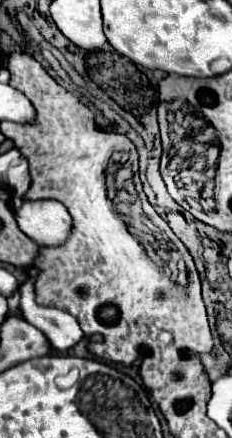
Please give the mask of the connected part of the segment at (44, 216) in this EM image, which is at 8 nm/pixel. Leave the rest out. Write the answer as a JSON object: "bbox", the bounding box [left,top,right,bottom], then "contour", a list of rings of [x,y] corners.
{"bbox":[16,199,72,247],"contour":[[[22,199],[22,207],[16,211],[16,221],[20,231],[40,247],[60,247],[72,233],[72,215],[56,199]]]}

